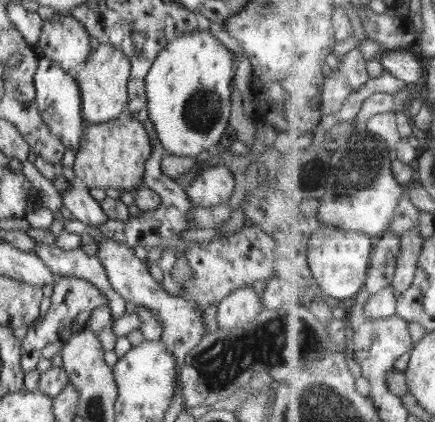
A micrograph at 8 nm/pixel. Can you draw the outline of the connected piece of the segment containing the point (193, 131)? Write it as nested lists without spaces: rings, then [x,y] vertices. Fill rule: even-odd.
[[[202,23],[198,29],[171,41],[152,62],[145,76],[146,111],[154,124],[159,143],[165,147],[166,153],[196,157],[204,149],[212,150],[220,142],[229,127],[228,119],[231,115],[230,95],[236,70],[236,61],[232,53]]]

